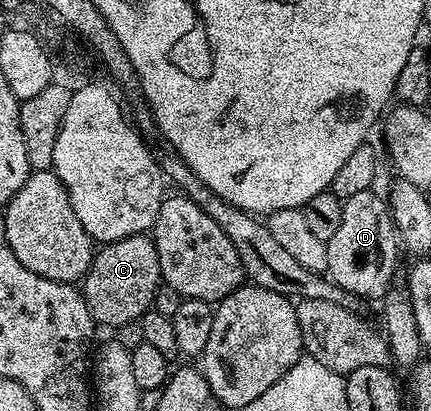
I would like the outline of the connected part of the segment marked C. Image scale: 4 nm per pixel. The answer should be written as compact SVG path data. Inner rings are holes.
M149 236L125 237L119 241L107 241L95 252L90 269L80 282L80 292L86 301L88 311L92 315L95 326L127 325L133 321L141 322L149 309L153 306L159 286L163 284L162 272L160 271L160 259Z

